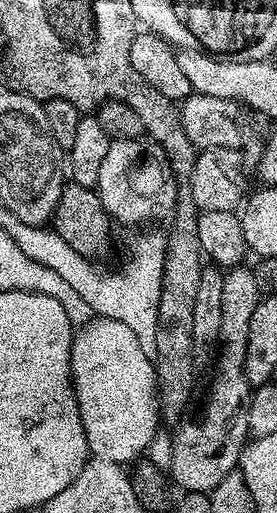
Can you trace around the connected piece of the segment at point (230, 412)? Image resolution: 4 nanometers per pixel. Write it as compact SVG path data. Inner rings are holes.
M236 266L223 272L223 345L214 361L216 372L211 380L211 397L195 417L192 415L179 421L174 429L175 437L171 440L169 476L174 487L183 492L210 494L230 471L240 467L243 449L249 440L247 410L253 391L253 385L243 375L242 367L249 338L249 318L253 318L253 310L257 310L260 299L261 289L250 267Z

